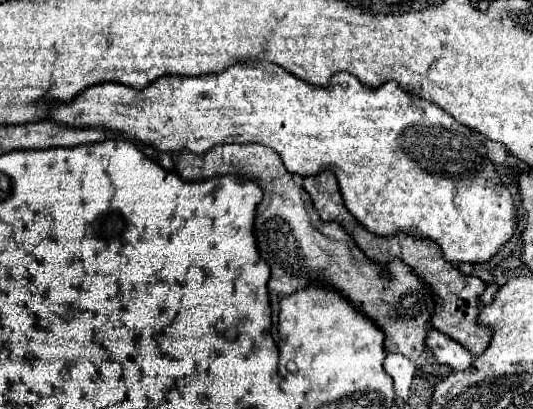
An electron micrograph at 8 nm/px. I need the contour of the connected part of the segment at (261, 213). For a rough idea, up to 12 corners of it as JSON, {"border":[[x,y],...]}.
{"border":[[265,145],[177,153],[185,181],[263,189],[255,239],[279,297],[321,285],[415,361],[431,291],[371,263]]}

